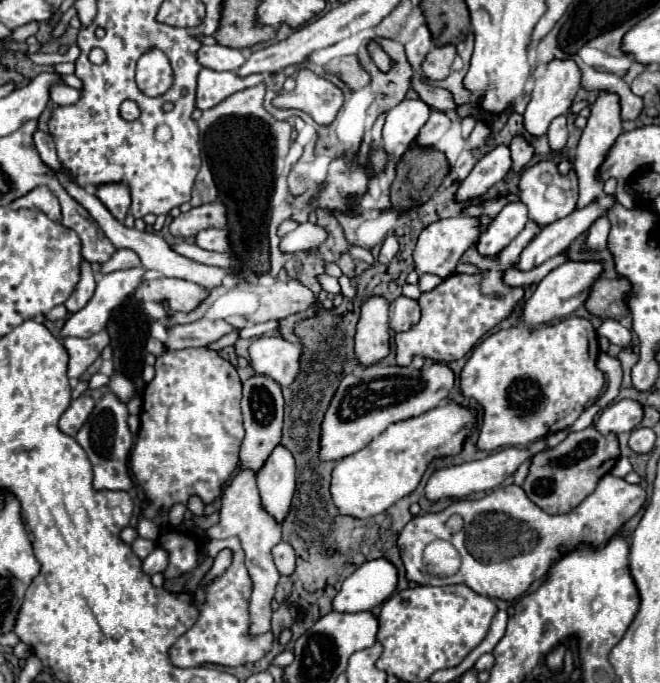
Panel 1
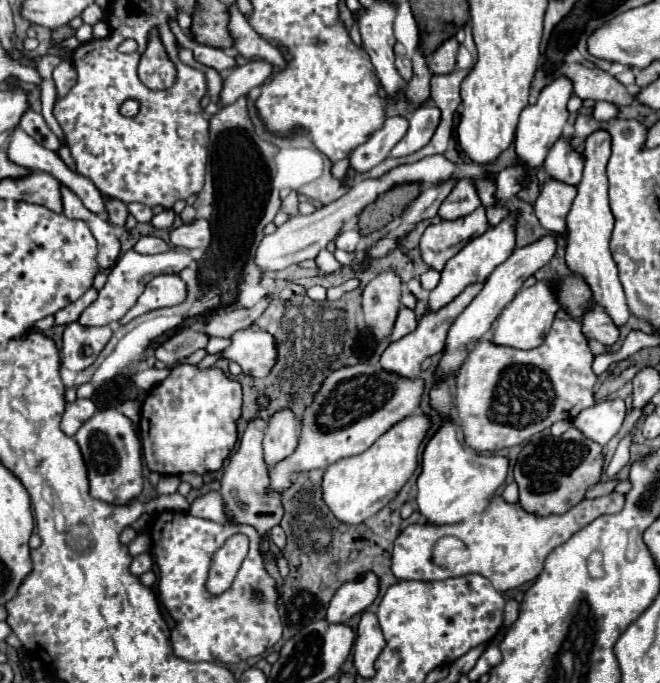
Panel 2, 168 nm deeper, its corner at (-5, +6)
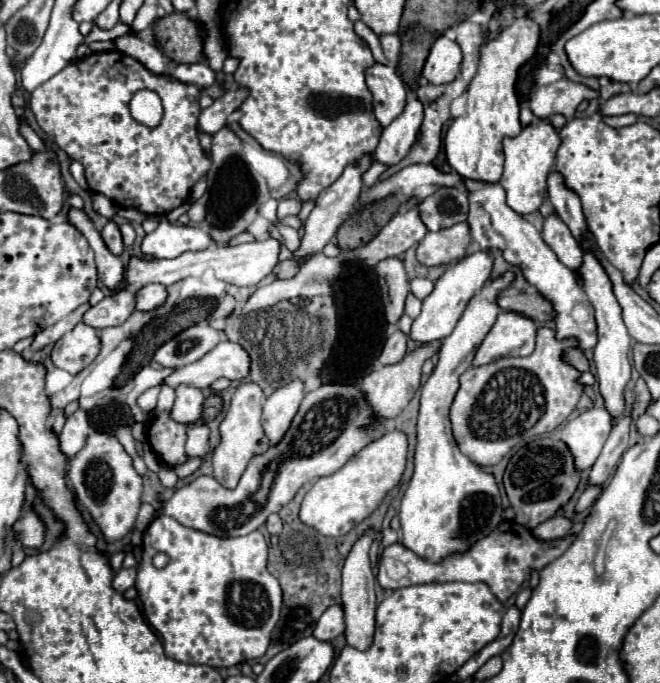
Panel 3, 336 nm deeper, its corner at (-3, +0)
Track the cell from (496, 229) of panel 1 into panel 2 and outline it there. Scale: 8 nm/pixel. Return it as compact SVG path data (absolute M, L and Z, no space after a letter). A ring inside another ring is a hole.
M510 215L506 221L502 221L500 225L488 229L484 235L474 237L468 245L464 245L464 249L454 255L446 267L440 273L440 283L430 291L428 297L428 311L438 311L442 307L446 307L454 297L458 297L468 285L472 283L482 283L486 281L486 277L502 263L506 261L506 257L510 257L510 253L514 251L514 215Z

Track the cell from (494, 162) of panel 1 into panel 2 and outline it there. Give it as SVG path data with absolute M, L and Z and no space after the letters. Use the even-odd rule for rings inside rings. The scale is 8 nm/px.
M458 181L454 185L454 189L450 191L450 195L444 199L444 203L440 205L438 215L442 219L452 221L452 219L470 215L478 207L480 207L480 201L478 201L478 193L476 193L472 181Z

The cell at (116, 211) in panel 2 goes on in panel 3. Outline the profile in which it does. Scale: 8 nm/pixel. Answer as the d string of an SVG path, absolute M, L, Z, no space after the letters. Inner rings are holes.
M108 221L108 223L104 225L104 229L102 229L100 235L102 235L104 243L108 245L108 249L110 249L114 255L120 255L120 253L124 251L124 243L122 243L122 235L120 235L118 223Z

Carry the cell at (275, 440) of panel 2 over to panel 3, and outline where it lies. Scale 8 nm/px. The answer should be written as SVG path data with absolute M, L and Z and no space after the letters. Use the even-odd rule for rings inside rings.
M292 381L286 387L276 389L264 403L264 413L262 413L262 423L264 423L264 433L270 441L270 447L278 445L286 431L290 429L290 423L300 407L300 401L304 397L304 385L302 381Z

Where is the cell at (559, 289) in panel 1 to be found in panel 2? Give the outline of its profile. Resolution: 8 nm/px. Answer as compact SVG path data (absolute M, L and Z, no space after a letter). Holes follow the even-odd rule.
M540 281L528 289L518 291L516 297L510 301L510 305L500 313L494 335L492 335L492 343L504 345L504 347L514 347L514 349L534 349L534 347L542 345L558 309L560 309L560 305L556 301L556 293L554 293L554 287L550 285L550 281Z

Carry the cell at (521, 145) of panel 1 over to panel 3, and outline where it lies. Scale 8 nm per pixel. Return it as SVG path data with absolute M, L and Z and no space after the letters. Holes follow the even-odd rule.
M468 223L452 225L438 233L426 233L426 237L418 243L416 259L426 267L448 265L462 259L468 253L472 243Z

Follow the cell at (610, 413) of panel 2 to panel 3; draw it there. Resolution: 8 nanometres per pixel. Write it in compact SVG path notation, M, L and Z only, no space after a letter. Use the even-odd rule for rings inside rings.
M592 407L570 419L560 431L562 441L576 457L576 469L584 471L598 459L612 431L612 415L604 407Z

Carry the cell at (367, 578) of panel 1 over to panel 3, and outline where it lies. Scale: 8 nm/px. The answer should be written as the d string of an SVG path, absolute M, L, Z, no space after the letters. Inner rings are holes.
M332 605L324 611L324 615L318 619L314 637L320 641L332 641L340 633L344 633L344 609L342 605Z

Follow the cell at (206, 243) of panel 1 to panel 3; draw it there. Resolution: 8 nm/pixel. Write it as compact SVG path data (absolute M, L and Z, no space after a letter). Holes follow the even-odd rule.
M166 219L160 221L158 229L148 233L142 241L142 251L150 257L178 257L184 251L202 251L210 245L210 237L200 227L172 225Z

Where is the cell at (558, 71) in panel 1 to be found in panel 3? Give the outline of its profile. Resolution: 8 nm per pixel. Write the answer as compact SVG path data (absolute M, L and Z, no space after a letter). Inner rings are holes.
M538 119L536 123L526 125L516 137L504 139L504 173L500 179L500 185L506 191L506 203L516 213L526 215L540 207L542 195L546 191L546 177L554 167L556 151L560 147L560 135L558 129L548 119Z

